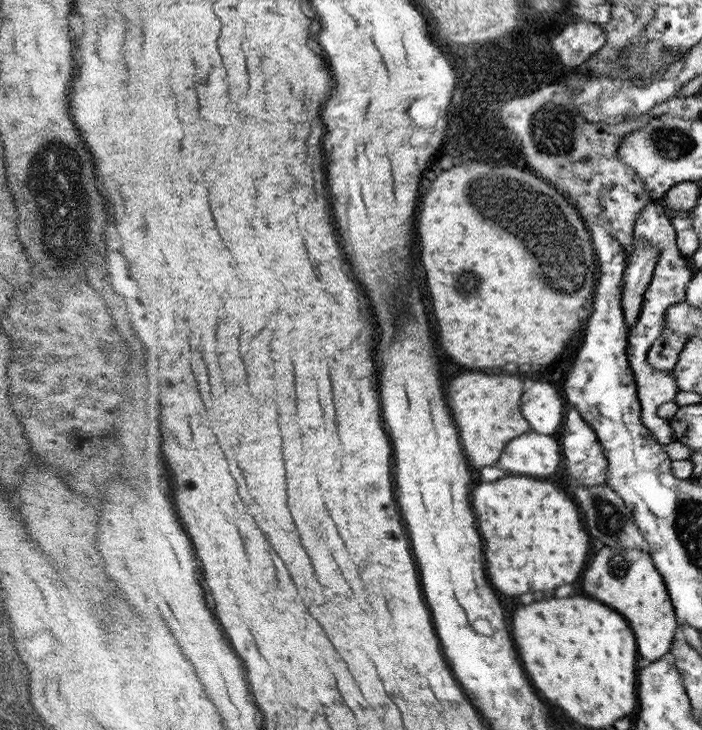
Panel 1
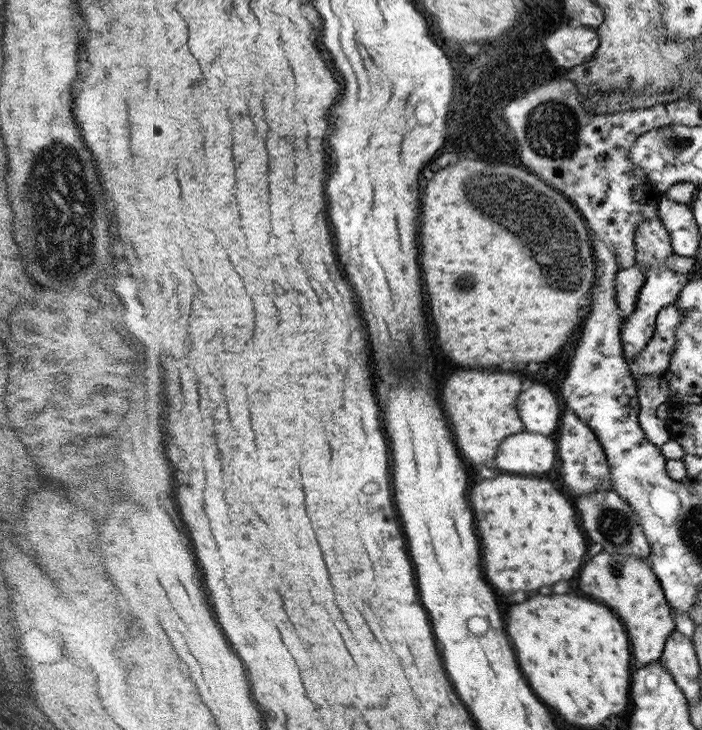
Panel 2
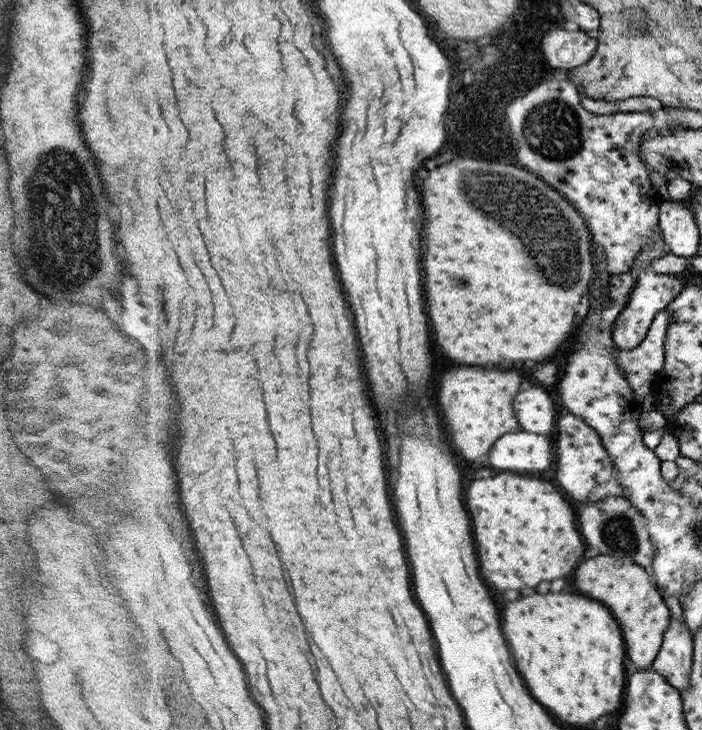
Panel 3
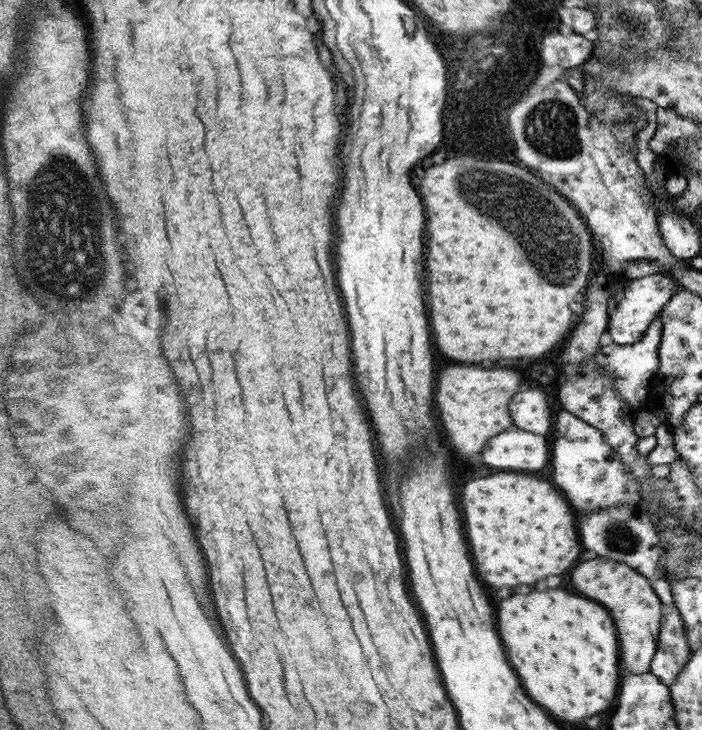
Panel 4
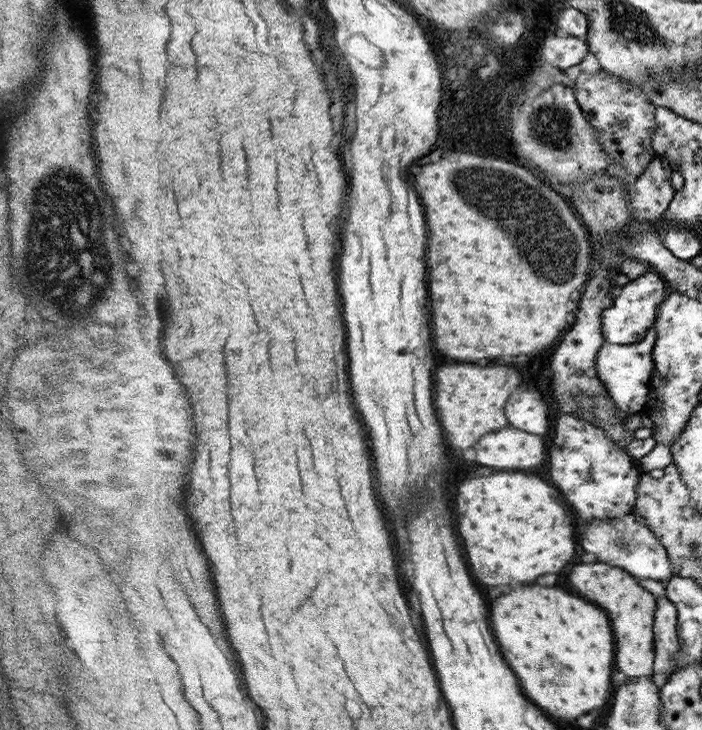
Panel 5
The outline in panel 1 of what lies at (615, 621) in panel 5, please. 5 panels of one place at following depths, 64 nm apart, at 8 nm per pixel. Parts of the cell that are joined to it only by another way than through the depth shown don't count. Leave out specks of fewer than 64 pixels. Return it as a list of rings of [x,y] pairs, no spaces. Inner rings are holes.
[[[602,548],[588,564],[588,572],[584,572],[582,590],[594,598],[600,598],[600,602],[616,608],[616,612],[620,612],[632,624],[636,640],[640,640],[640,662],[644,662],[640,666],[645,667],[662,659],[671,651],[679,625],[678,614],[667,591],[666,580],[655,567],[654,558],[649,552],[633,548]]]

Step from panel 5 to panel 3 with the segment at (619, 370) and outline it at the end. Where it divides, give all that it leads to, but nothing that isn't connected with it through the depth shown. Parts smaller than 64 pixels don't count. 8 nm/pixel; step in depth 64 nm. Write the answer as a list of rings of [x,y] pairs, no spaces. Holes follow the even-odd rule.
[[[668,307],[652,320],[646,338],[635,349],[616,349],[616,363],[638,401],[647,396],[659,381],[664,365],[664,341],[671,314]]]

